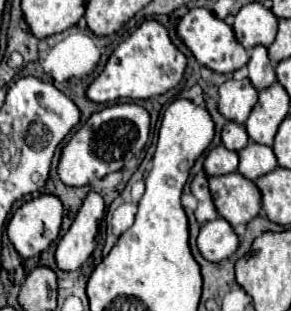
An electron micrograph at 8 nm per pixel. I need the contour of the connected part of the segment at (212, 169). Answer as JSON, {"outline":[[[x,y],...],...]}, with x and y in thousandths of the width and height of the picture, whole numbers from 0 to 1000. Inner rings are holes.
{"outline":[[[753,466],[739,479],[718,486],[718,498],[704,505],[704,556],[711,569],[732,569],[732,563],[773,563],[773,556],[801,556],[814,550],[814,531],[821,531],[821,498],[794,479],[780,479],[773,466]]]}

